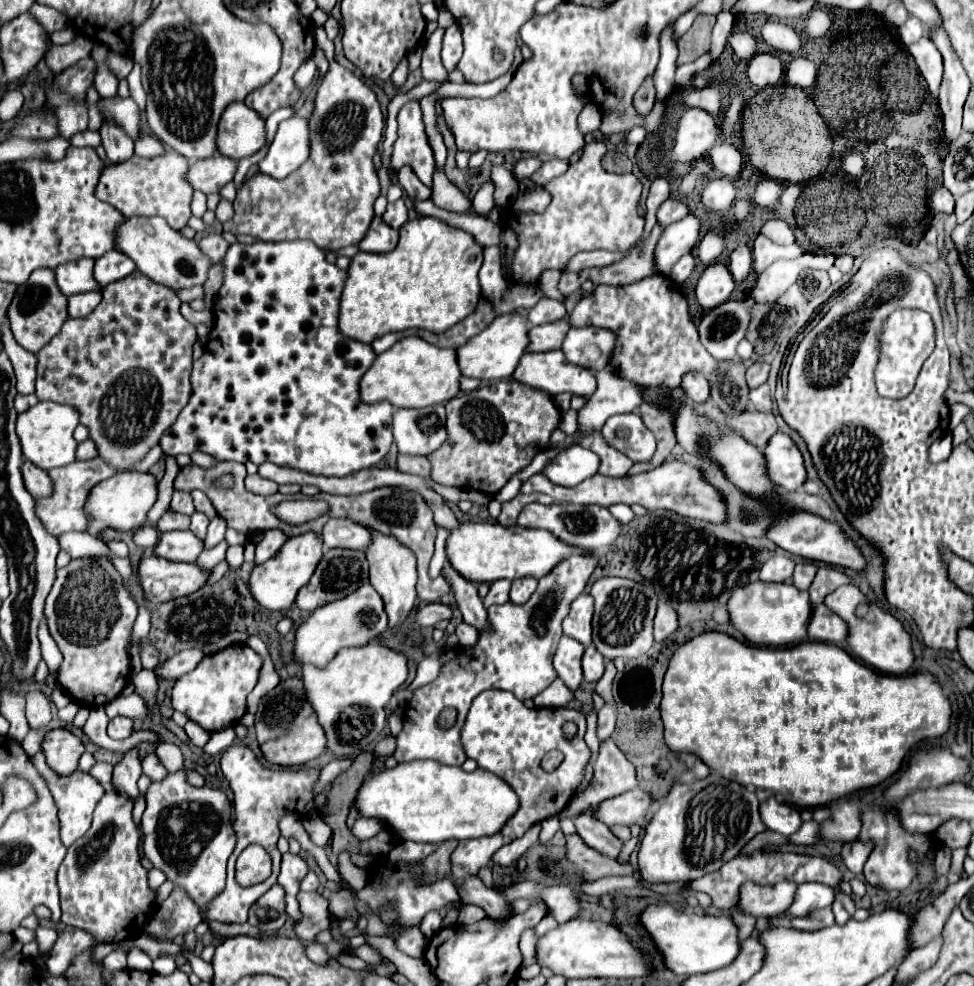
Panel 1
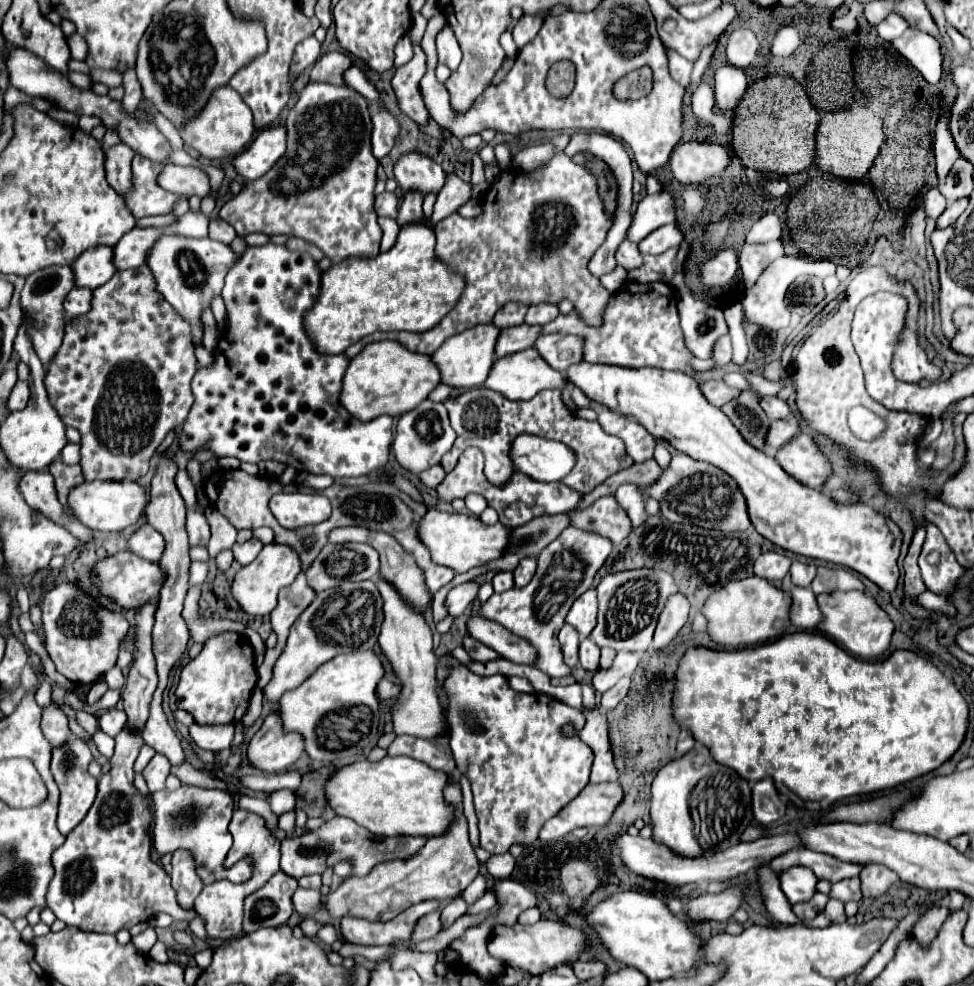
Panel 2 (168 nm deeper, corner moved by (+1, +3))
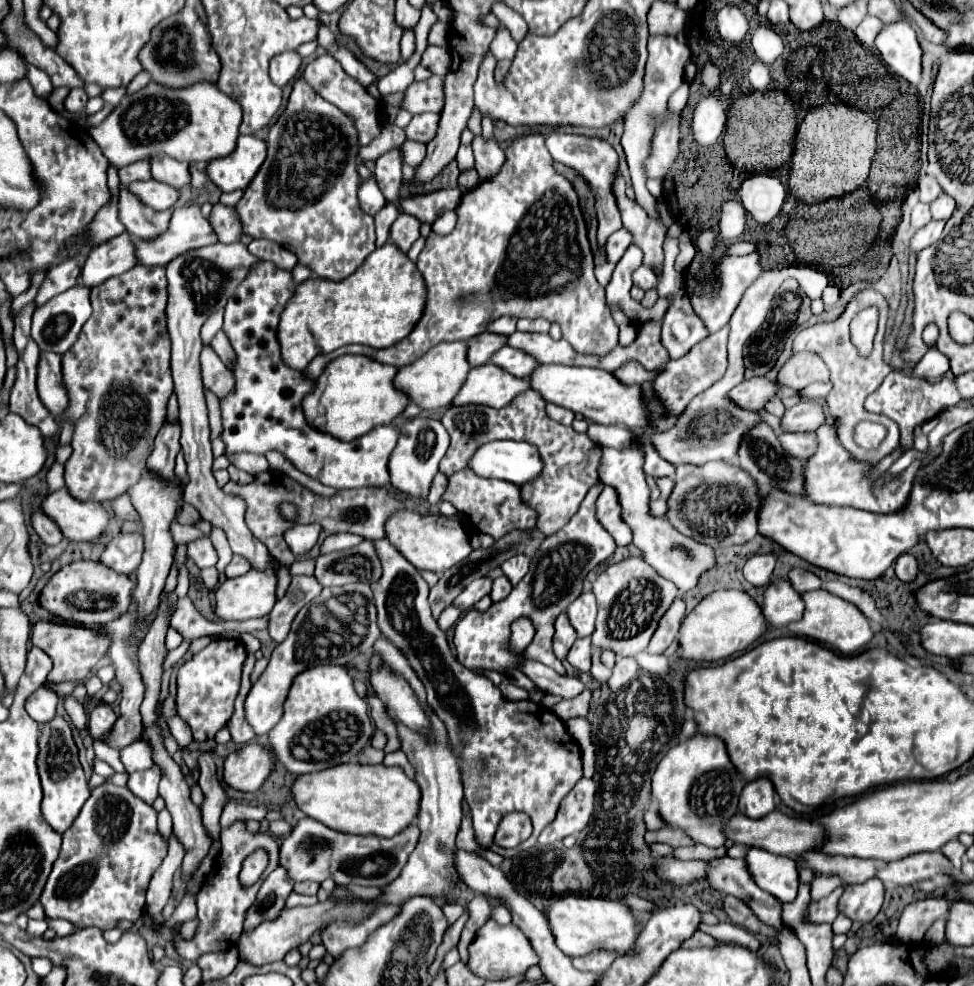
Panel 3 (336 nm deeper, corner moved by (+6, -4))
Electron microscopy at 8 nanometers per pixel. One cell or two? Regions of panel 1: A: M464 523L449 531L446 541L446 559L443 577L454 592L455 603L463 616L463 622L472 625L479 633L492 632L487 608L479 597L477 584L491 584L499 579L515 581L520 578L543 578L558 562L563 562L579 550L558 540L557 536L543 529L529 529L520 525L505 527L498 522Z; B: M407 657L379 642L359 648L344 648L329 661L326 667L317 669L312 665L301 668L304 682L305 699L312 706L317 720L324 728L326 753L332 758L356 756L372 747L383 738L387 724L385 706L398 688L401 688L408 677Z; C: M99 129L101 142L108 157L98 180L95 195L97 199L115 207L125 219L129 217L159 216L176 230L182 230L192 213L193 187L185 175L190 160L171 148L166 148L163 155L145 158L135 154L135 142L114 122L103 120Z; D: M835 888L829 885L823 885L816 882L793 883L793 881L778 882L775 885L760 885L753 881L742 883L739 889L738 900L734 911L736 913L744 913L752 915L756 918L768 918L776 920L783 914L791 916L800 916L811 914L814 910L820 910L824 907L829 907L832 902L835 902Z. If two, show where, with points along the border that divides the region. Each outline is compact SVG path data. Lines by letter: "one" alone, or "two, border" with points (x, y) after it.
A: two, border (446, 562), (462, 576), (476, 584)
B: one
C: two, border (134, 154), (122, 162), (106, 162)
D: two, border (797, 884), (791, 903), (787, 908), (787, 913)

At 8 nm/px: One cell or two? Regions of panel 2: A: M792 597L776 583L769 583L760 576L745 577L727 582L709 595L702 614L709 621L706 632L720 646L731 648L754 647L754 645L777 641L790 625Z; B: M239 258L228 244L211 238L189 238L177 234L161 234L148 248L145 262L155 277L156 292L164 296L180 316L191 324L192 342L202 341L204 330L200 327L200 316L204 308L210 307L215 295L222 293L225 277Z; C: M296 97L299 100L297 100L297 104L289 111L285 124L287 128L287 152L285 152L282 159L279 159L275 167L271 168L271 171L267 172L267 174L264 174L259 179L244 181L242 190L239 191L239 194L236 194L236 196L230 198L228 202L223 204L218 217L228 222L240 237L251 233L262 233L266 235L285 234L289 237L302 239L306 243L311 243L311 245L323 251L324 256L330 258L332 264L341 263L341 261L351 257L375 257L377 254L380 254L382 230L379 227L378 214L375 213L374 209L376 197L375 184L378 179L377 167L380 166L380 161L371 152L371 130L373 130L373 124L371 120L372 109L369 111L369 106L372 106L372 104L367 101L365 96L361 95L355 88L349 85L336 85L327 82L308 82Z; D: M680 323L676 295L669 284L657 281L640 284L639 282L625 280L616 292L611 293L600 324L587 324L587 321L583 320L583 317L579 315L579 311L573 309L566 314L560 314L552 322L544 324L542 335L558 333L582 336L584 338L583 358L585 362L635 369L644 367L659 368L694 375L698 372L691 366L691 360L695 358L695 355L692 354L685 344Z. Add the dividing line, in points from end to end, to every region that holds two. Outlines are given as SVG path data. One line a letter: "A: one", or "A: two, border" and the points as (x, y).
A: one
B: one
C: one
D: one

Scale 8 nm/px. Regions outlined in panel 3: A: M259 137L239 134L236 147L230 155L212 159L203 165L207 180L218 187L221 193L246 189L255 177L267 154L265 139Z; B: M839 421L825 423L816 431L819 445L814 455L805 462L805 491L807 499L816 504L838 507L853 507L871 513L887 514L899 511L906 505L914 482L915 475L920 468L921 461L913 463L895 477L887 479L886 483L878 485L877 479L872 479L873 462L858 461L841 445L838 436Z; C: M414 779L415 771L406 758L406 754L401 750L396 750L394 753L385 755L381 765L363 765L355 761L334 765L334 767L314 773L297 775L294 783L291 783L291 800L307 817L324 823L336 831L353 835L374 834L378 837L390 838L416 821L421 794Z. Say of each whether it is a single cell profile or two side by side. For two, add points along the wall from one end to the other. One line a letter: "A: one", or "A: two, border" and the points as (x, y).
A: one
B: one
C: two, border (382, 764), (397, 766), (408, 778), (413, 780)

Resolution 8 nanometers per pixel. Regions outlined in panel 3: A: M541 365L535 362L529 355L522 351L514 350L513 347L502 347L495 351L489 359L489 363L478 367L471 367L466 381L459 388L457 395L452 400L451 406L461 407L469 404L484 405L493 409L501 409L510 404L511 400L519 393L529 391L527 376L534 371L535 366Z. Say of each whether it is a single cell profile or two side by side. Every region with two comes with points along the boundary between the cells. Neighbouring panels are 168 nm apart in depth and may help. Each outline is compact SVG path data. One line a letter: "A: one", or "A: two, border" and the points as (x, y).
A: two, border (489, 362), (499, 366), (510, 375), (526, 378)

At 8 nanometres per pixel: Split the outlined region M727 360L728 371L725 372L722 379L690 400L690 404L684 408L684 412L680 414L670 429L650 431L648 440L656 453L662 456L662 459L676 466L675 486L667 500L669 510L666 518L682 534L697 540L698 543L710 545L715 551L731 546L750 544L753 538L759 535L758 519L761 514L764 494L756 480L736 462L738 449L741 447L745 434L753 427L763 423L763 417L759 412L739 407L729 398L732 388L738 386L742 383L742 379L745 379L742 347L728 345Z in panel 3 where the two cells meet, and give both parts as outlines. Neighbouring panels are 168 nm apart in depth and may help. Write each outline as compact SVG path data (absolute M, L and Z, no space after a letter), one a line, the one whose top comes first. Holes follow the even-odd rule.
M728 345L727 360L728 371L725 372L722 379L690 400L690 404L684 408L684 412L680 414L670 429L650 431L648 442L667 463L674 466L682 464L705 466L705 463L715 460L736 461L738 449L741 447L745 434L753 427L763 423L763 417L759 412L739 407L729 398L732 388L745 379L742 347Z
M715 460L705 463L705 466L682 464L676 466L674 480L674 490L667 500L669 510L666 518L682 534L697 540L698 543L710 545L715 551L750 544L753 538L759 535L758 519L761 514L764 491L736 461Z

